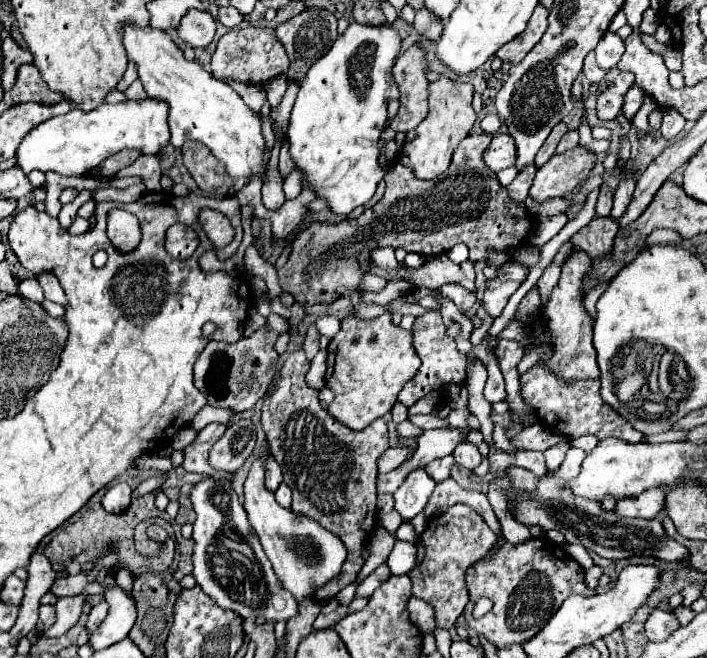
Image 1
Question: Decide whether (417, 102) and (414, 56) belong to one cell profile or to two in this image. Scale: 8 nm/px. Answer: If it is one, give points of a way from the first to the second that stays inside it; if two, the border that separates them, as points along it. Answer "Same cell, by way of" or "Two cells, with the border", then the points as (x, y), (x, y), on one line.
Same cell, by way of (419, 79)

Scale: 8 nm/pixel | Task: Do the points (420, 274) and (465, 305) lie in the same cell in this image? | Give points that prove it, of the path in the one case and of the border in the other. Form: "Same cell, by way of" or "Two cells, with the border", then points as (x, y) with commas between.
Two cells, with the border (438, 290), (441, 287), (443, 287), (443, 285), (457, 284), (466, 287), (471, 291), (476, 292)

